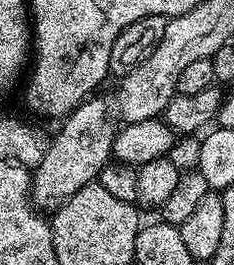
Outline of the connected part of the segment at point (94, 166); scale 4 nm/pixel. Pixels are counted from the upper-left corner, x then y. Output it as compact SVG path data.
M92 95L80 103L67 117L62 118L59 130L54 130L45 159L34 166L31 179L32 200L43 211L54 211L69 198L77 195L81 187L92 184L99 172L112 160L117 132L113 105L100 95Z

